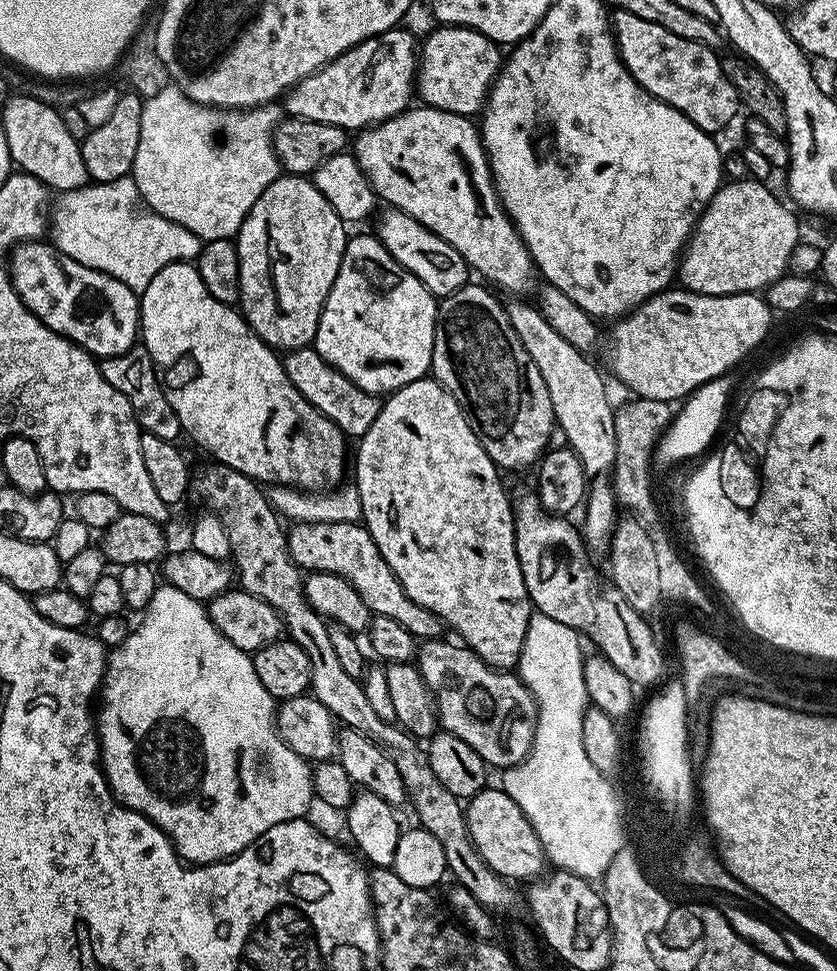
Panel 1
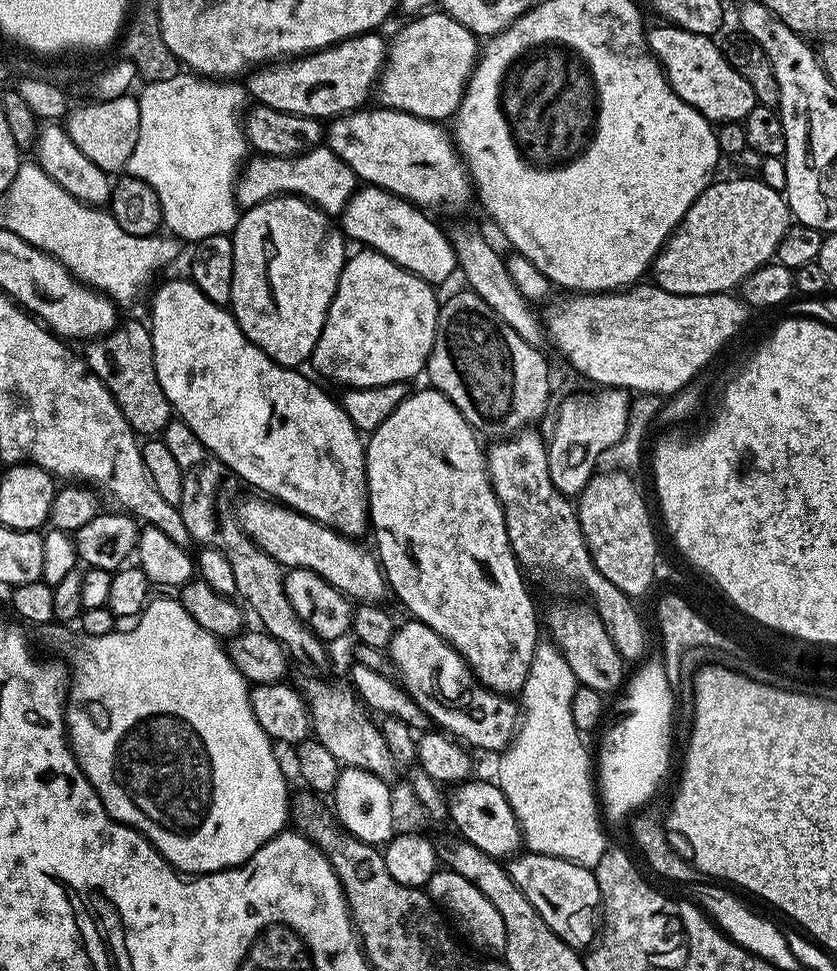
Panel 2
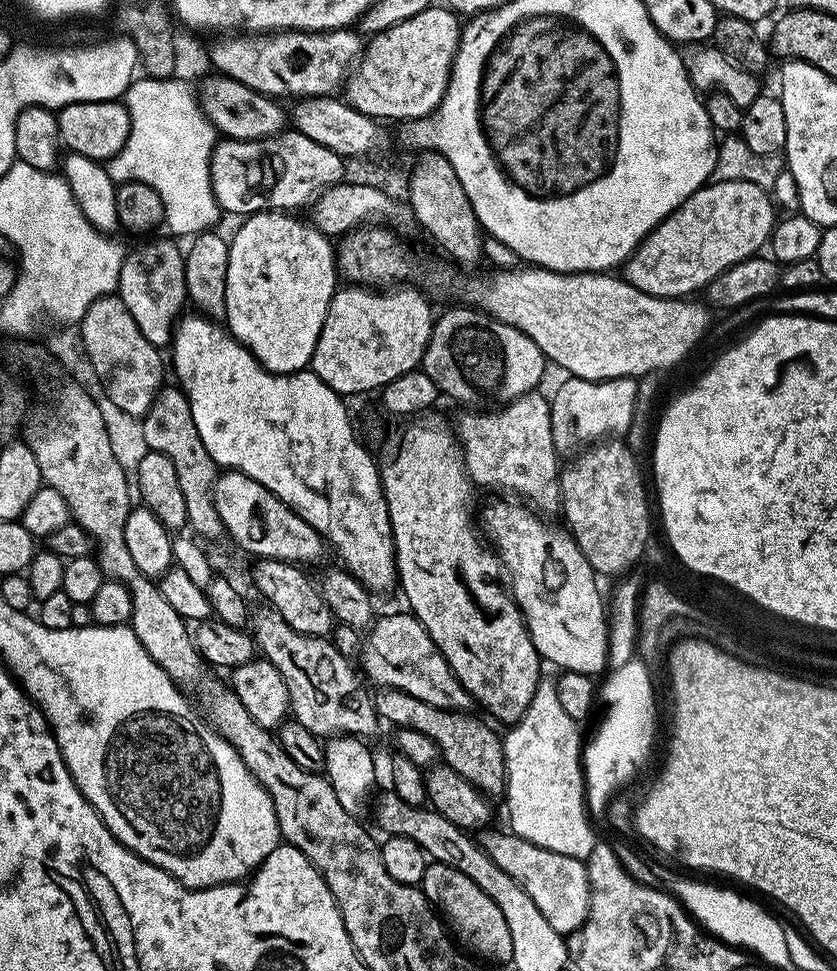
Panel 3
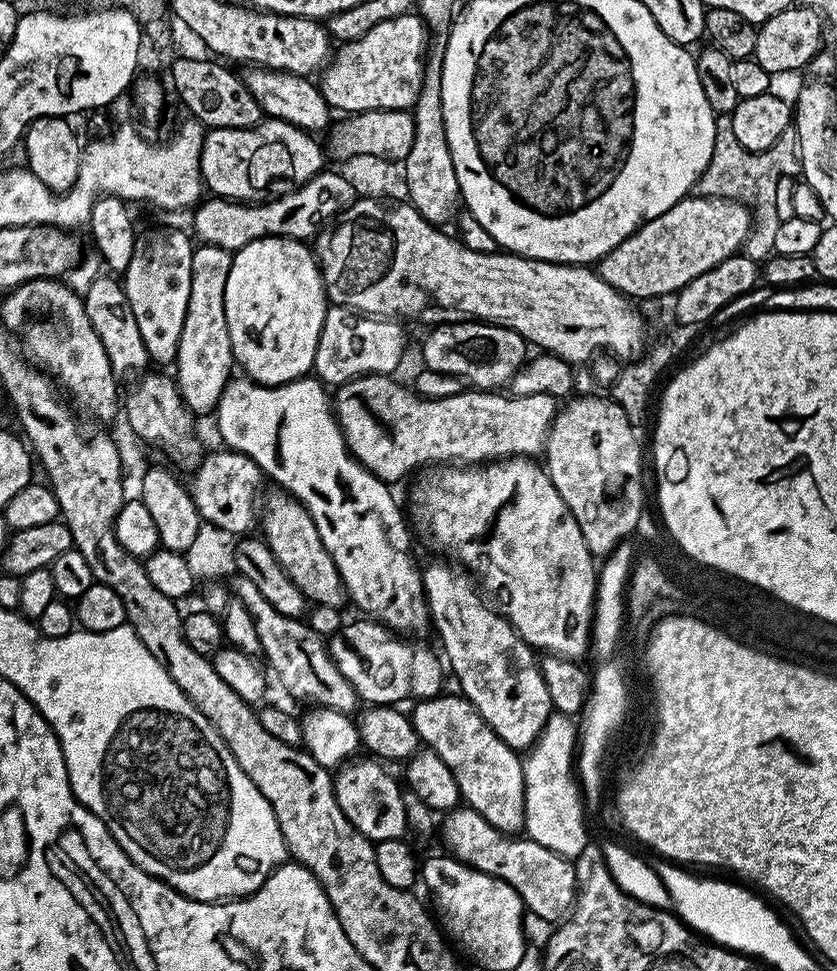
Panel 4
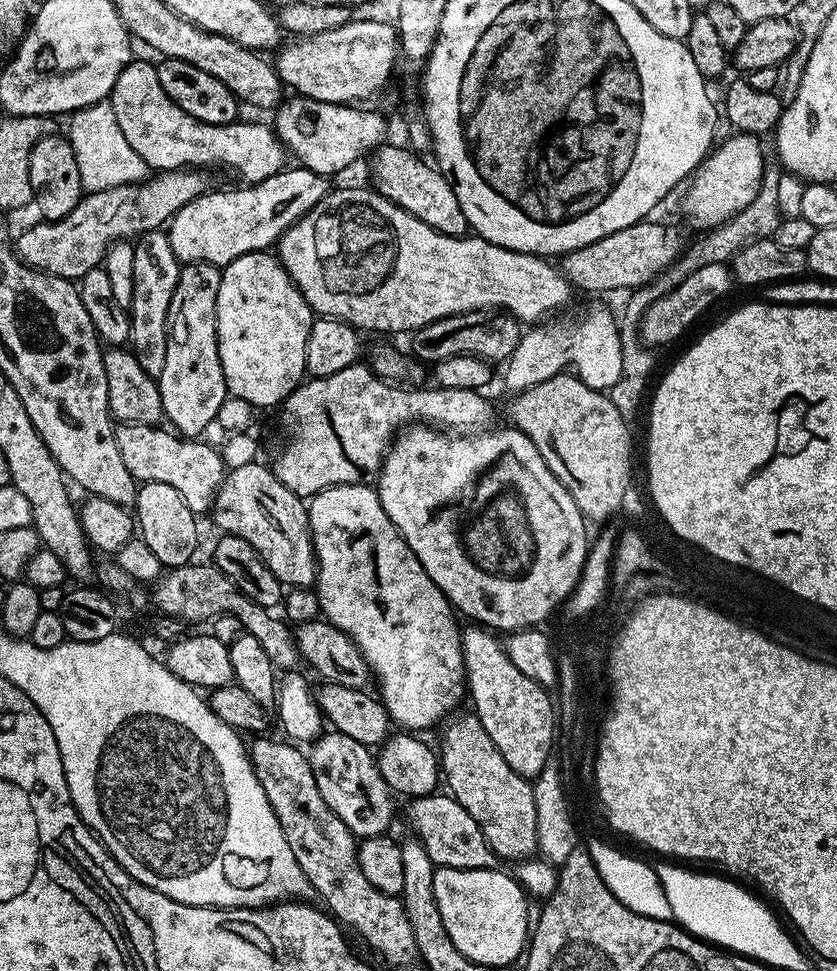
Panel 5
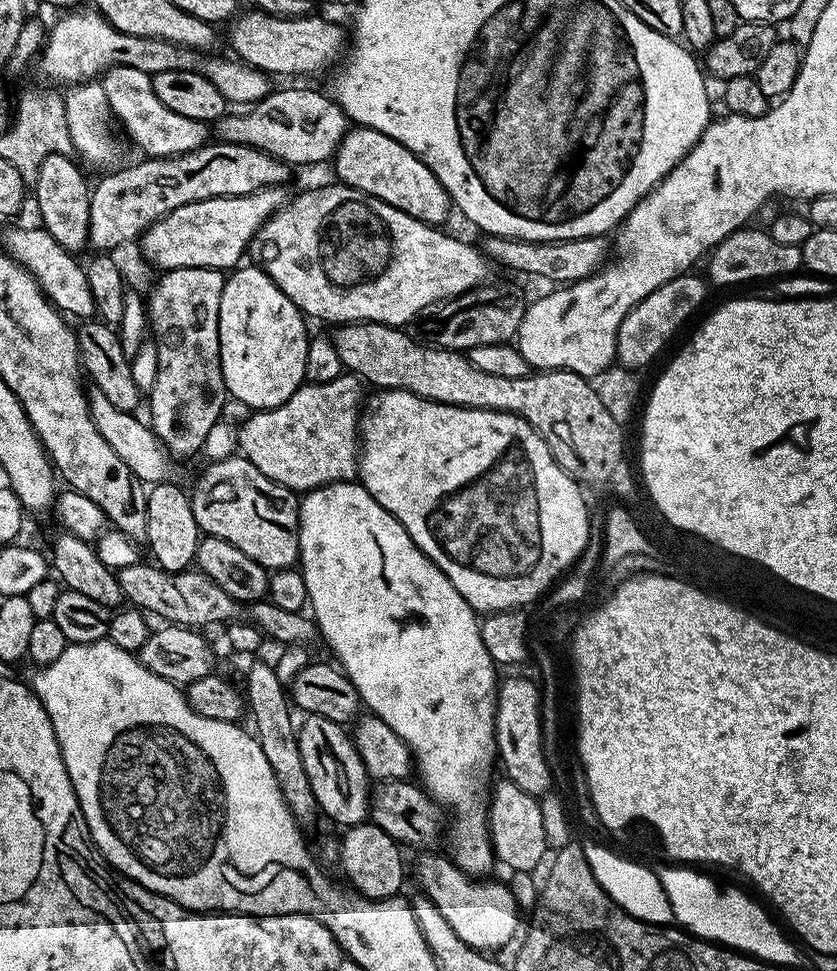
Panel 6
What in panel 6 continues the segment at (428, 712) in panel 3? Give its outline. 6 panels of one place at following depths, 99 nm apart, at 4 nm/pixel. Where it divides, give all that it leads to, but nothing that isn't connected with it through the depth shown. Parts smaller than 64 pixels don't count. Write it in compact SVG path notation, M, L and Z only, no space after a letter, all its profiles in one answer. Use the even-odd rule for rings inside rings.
M507 778L501 781L490 792L488 808L489 832L492 835L492 851L495 859L516 872L532 872L549 855L546 842L546 830L543 829L540 800L526 794Z

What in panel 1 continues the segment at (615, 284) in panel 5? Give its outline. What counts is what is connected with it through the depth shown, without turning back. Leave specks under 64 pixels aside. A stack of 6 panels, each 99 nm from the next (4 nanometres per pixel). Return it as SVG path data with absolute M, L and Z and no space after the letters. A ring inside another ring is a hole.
M751 178L721 183L684 245L678 265L678 280L684 283L681 285L687 291L707 296L759 293L788 272L790 254L794 254L794 246L802 240L800 224L796 221L797 213L787 203L784 205L768 187L767 183Z

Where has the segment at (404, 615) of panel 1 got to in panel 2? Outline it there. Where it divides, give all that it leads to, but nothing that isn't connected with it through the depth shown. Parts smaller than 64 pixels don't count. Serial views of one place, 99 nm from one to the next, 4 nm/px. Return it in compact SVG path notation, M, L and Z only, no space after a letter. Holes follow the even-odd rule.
M252 494L249 500L241 502L238 519L240 529L285 569L309 568L352 602L380 604L383 596L389 595L388 580L377 553L371 547L363 548L359 539L344 536L330 526L260 494Z

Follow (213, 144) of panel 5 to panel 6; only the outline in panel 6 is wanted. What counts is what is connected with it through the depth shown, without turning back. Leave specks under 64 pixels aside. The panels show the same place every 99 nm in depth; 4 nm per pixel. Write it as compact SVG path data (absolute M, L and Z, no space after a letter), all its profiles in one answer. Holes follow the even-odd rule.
M118 64L103 73L102 83L106 98L109 100L111 115L128 131L128 136L144 151L148 158L167 158L181 156L202 148L210 140L210 128L203 120L185 118L183 114L174 114L170 106L162 106L158 94L154 94L152 77L134 66Z

